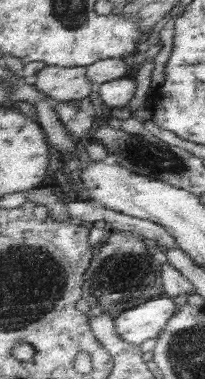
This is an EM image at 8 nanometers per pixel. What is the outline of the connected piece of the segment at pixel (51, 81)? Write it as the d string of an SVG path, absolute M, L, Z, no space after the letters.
M46 65L37 72L33 84L51 99L63 102L87 98L97 84L88 77L87 66L65 68Z

